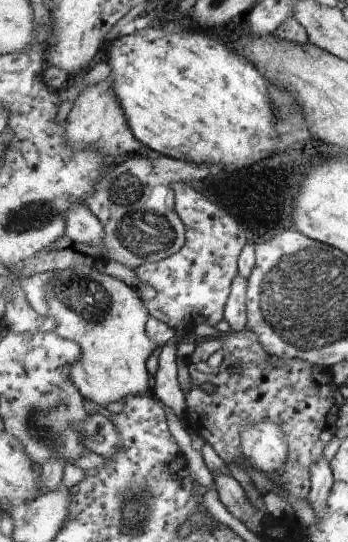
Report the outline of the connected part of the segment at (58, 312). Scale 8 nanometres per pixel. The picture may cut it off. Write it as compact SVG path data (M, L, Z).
M78 261L74 262L74 264L67 269L58 269L55 271L55 276L52 277L48 284L48 290L46 296L48 297L48 313L50 318L53 318L55 321L55 329L52 330L58 333L64 338L77 342L82 349L81 357L73 362L70 367L69 379L74 384L75 388L81 393L84 398L90 399L91 401L100 404L102 407L105 407L106 404L110 404L110 402L123 402L123 398L128 395L137 395L137 394L149 394L152 392L153 385L153 377L148 374L148 366L146 366L146 362L148 362L148 358L152 356L152 352L156 350L157 347L162 345L157 345L155 341L153 341L147 333L147 322L149 321L151 312L149 308L146 306L146 303L140 296L136 290L132 290L128 284L124 284L120 280L116 280L116 278L109 276L108 274L99 272L94 263L86 262L86 261Z

